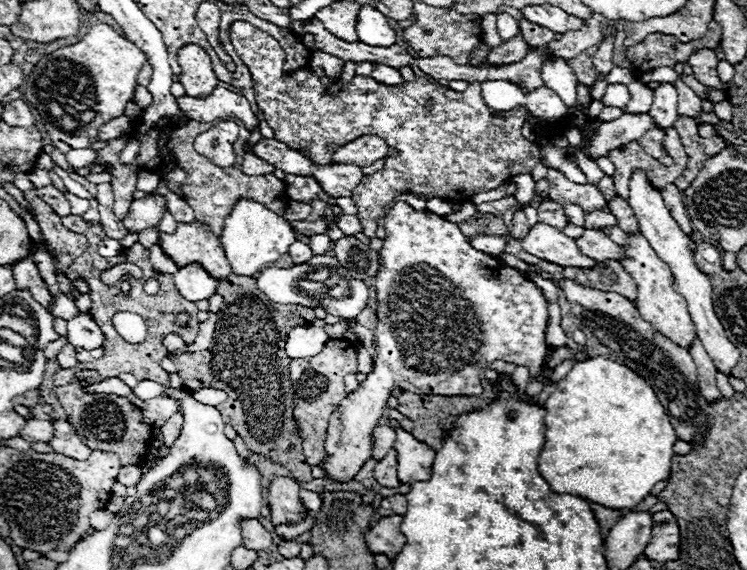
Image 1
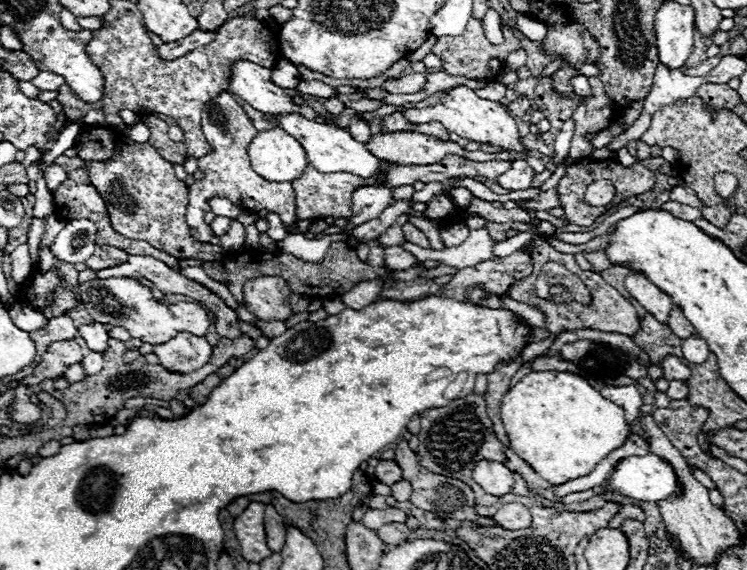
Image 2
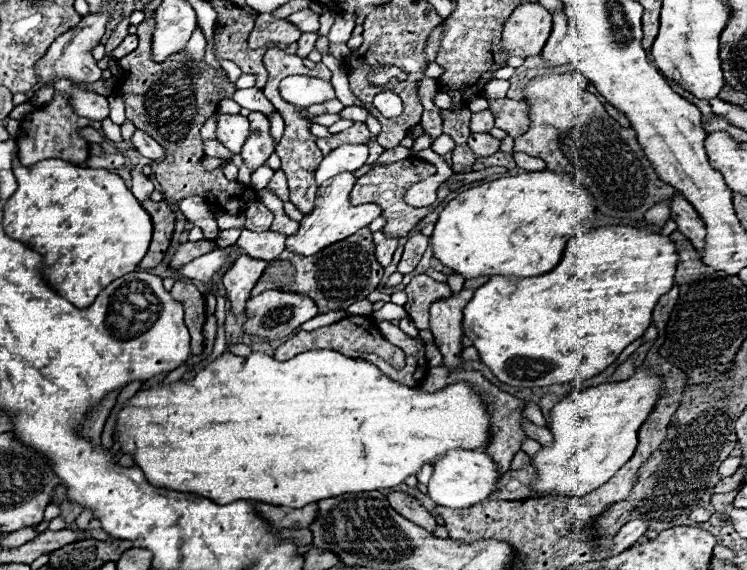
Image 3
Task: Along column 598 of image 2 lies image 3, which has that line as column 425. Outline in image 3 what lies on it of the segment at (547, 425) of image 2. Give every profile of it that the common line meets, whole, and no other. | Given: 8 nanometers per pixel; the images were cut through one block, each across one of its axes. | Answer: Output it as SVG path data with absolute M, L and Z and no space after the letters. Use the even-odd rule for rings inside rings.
M310 350L288 362L278 362L272 356L262 352L252 352L248 356L234 356L230 352L224 352L216 360L208 362L190 382L182 382L182 380L170 382L170 384L154 382L152 386L136 392L118 410L114 440L120 444L122 454L130 454L134 458L136 466L142 468L146 480L152 486L172 488L178 492L194 492L218 504L252 500L252 502L264 502L264 504L288 504L290 508L302 508L304 504L312 504L312 502L340 496L346 492L368 492L368 490L392 488L404 482L406 476L416 474L424 462L434 464L436 458L442 456L442 452L448 452L452 448L464 448L464 450L484 448L490 438L488 424L490 424L490 416L480 396L476 396L464 382L448 386L442 392L428 394L428 392L416 392L414 388L408 388L390 380L374 364L366 360L352 360L334 350Z

